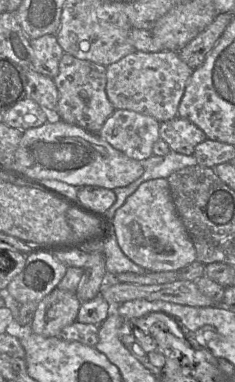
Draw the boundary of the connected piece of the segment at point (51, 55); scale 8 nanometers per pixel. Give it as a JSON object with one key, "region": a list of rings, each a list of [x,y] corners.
{"region":[[[44,35],[30,40],[33,50],[33,69],[53,79],[59,73],[59,63],[64,54],[55,35]]]}

